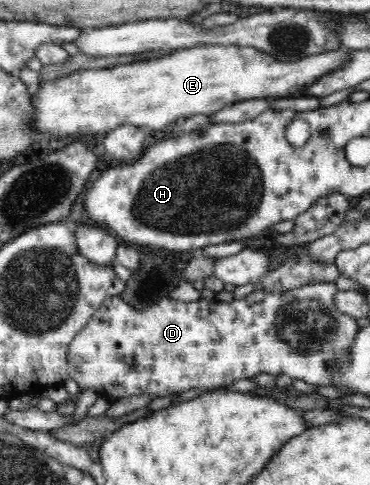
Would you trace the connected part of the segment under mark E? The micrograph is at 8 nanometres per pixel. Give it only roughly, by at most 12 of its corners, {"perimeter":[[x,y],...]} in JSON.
{"perimeter":[[211,44],[33,88],[53,138],[293,96],[348,64]]}

